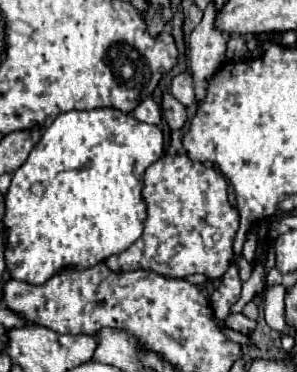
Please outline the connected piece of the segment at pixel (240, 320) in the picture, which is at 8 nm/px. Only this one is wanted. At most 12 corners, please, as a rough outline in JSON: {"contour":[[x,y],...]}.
{"contour":[[230,314],[226,326],[250,335],[258,324],[244,314]]}

